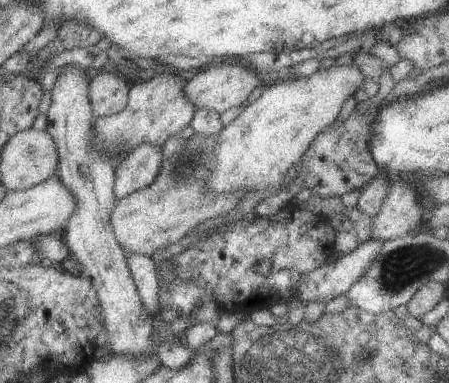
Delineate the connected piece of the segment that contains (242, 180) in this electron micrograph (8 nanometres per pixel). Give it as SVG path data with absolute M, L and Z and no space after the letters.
M353 63L317 69L307 77L278 79L218 132L214 168L204 185L217 194L235 189L278 189L285 173L307 152L319 132L335 122L343 103L363 84L363 73Z

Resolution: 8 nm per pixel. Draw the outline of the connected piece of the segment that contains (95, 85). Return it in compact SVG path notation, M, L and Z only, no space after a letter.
M100 70L88 84L92 115L106 117L123 110L128 101L128 90L122 76Z

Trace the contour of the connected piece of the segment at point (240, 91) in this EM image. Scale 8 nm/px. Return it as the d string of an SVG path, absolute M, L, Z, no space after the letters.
M219 62L219 64L210 65L192 76L185 83L183 92L197 109L206 108L221 113L231 106L243 104L256 86L264 86L257 76L258 74L251 67L246 67L245 64L222 64Z

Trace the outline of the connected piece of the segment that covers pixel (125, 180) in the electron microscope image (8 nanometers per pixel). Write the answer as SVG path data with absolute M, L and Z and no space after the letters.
M143 143L132 148L114 167L114 198L119 200L149 186L160 169L161 148Z

